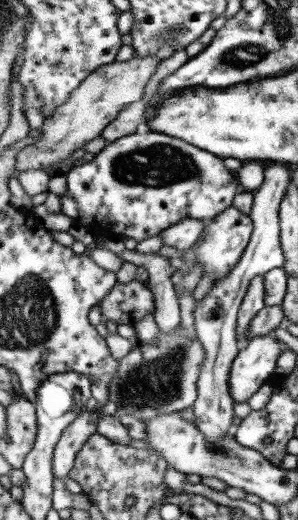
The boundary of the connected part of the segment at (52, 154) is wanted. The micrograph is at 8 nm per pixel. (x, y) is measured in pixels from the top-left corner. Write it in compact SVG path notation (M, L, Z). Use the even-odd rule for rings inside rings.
M133 57L129 61L113 61L109 65L99 67L93 71L81 85L73 91L73 95L53 111L51 117L43 117L41 123L41 133L35 139L33 145L27 145L19 155L17 155L17 169L21 171L55 171L59 163L63 163L75 149L83 147L87 141L99 137L103 129L121 113L121 109L129 103L137 103L145 87L155 71L155 67L161 63L159 57Z

